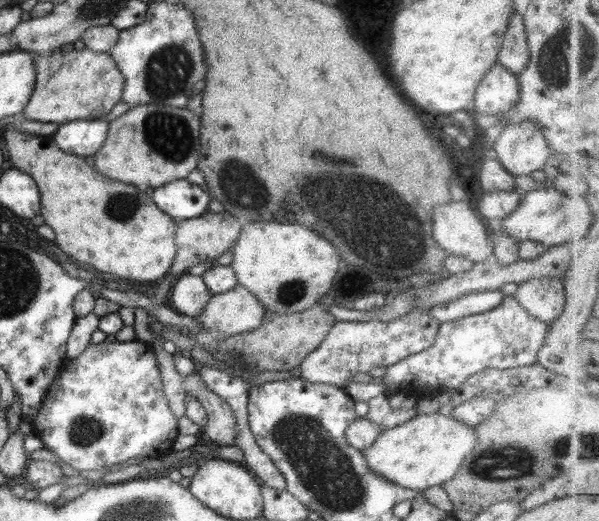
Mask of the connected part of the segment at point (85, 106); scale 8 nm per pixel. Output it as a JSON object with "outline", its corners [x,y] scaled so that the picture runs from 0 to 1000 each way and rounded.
{"outline":[[[120,90],[95,94],[80,106],[53,104],[60,154],[55,180],[35,221],[48,232],[105,236],[120,232],[145,232],[147,228],[179,232],[179,221],[204,196],[207,148],[180,102],[159,102],[144,90],[125,96]]]}

